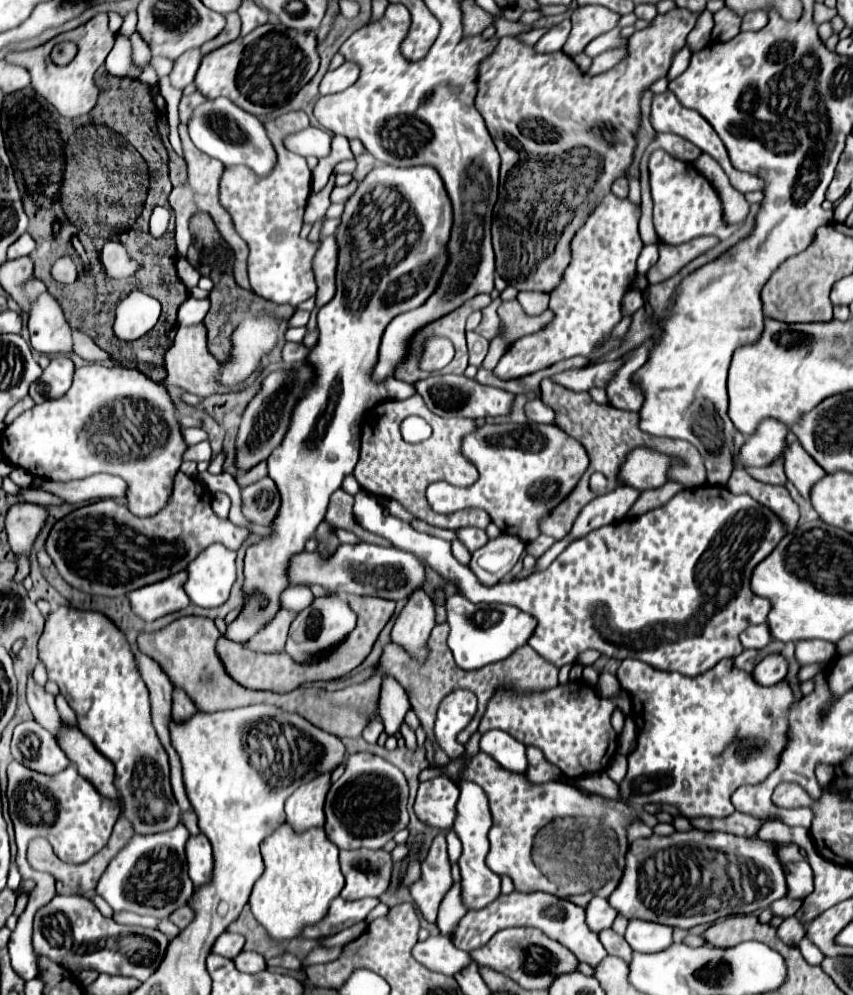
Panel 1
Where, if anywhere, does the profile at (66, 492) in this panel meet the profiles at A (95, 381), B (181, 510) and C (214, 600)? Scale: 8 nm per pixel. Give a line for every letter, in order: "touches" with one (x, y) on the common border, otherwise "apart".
A: touches (94, 474)
B: touches (107, 498)
C: apart

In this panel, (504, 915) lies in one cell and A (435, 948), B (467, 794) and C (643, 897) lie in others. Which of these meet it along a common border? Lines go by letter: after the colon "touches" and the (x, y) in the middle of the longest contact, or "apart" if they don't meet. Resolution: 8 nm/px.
A: touches (457, 946)
B: touches (484, 906)
C: apart

